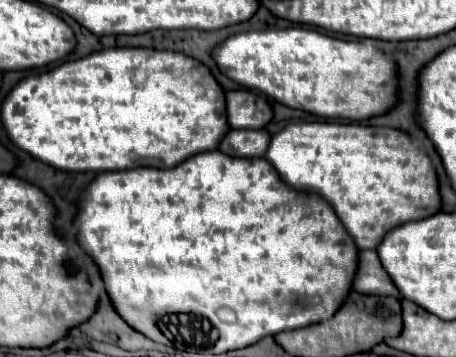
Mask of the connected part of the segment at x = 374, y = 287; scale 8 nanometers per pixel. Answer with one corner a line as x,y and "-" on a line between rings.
359,251
359,269
355,275
353,289
367,295
391,295
401,299
399,289
381,265
377,251

